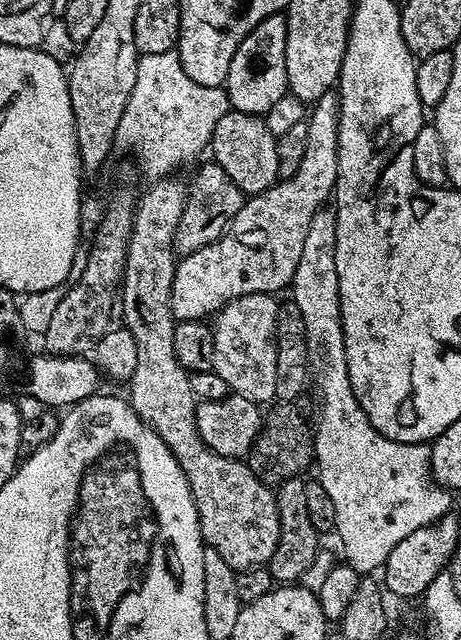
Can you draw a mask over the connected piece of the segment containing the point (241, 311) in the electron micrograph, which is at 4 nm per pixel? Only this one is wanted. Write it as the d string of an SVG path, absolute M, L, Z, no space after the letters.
M263 292L262 294L246 294L245 296L239 296L231 300L225 308L220 309L215 313L214 321L211 325L212 337L214 338L214 362L212 363L212 371L216 372L223 381L228 383L229 389L235 395L242 398L250 398L256 404L261 406L267 405L269 402L276 400L276 387L274 386L274 370L276 369L276 310L278 307L278 300L275 295Z

